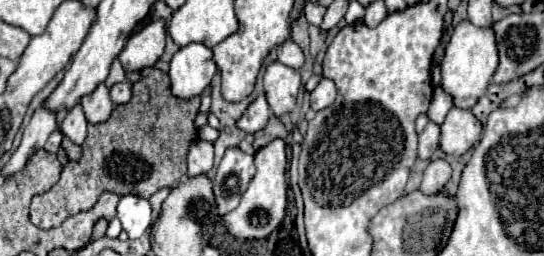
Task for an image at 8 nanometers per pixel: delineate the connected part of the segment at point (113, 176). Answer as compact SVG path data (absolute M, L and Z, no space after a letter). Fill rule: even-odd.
M147 68L141 72L141 82L133 84L133 98L127 104L121 104L113 110L111 118L103 124L89 124L87 140L83 142L83 156L79 162L67 162L61 172L59 182L43 194L37 194L31 202L31 220L39 228L55 228L65 218L87 212L95 206L101 192L115 192L119 196L135 194L139 198L149 198L161 188L173 188L183 176L187 176L187 152L189 146L197 140L195 116L199 112L199 96L181 100L175 98L169 90L169 76L163 70Z

